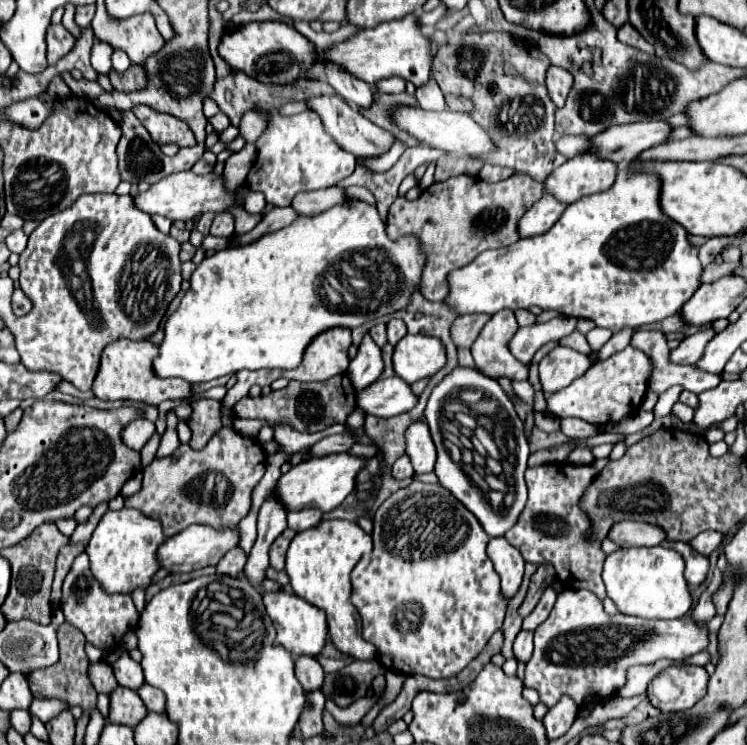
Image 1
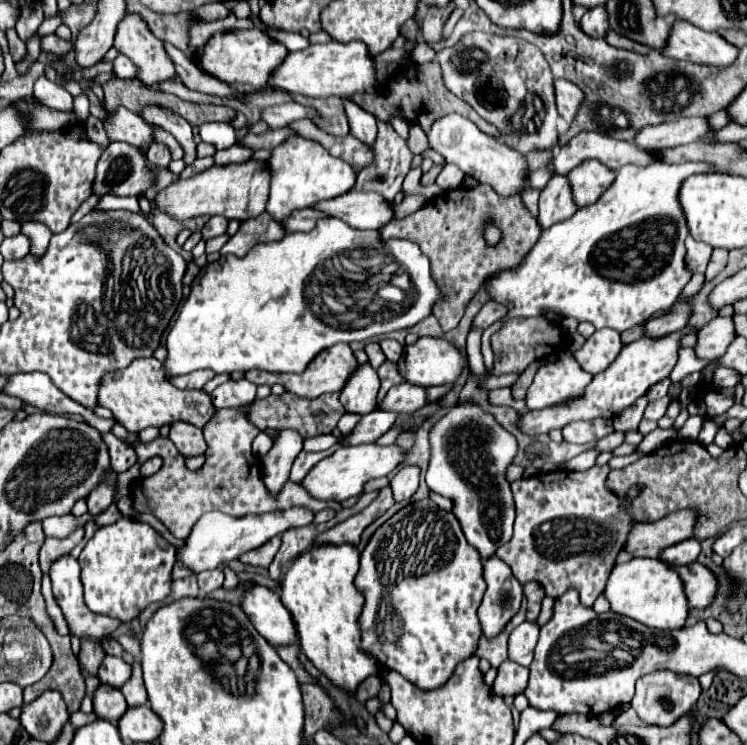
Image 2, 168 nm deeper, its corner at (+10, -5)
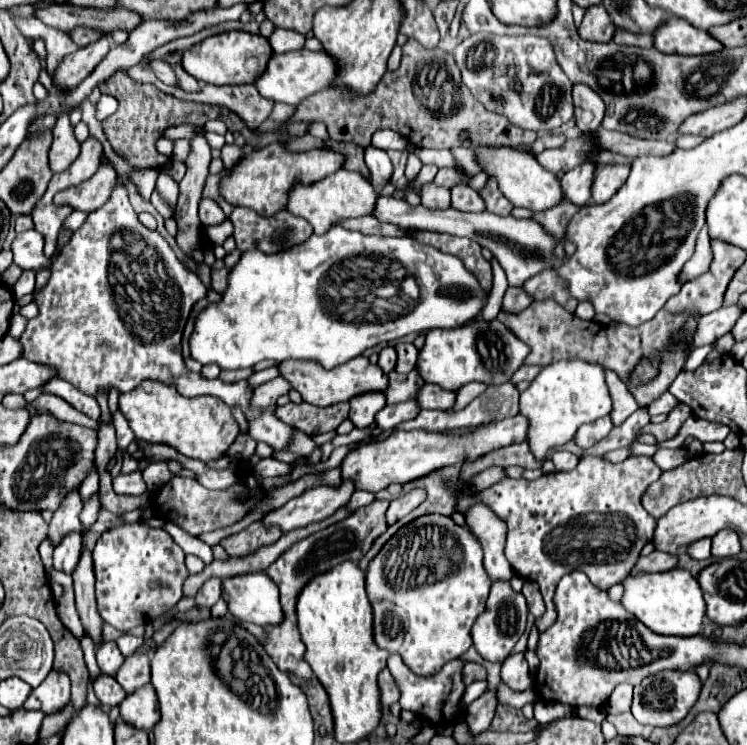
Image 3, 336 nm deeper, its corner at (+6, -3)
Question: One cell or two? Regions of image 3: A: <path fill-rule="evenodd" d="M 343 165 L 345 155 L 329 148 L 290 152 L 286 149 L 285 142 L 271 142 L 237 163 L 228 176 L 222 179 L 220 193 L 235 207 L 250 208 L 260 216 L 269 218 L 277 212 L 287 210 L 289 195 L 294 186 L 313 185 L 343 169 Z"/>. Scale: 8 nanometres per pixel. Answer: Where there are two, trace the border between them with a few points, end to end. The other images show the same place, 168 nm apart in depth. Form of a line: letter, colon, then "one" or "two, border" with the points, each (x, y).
A: one

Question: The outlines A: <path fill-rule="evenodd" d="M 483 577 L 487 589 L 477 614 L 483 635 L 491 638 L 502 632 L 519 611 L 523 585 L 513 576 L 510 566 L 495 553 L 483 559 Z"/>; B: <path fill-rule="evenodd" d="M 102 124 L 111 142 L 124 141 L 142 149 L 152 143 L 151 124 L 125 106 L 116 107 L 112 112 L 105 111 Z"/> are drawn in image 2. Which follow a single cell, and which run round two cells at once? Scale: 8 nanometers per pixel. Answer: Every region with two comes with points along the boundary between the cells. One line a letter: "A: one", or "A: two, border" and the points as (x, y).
A: one
B: one

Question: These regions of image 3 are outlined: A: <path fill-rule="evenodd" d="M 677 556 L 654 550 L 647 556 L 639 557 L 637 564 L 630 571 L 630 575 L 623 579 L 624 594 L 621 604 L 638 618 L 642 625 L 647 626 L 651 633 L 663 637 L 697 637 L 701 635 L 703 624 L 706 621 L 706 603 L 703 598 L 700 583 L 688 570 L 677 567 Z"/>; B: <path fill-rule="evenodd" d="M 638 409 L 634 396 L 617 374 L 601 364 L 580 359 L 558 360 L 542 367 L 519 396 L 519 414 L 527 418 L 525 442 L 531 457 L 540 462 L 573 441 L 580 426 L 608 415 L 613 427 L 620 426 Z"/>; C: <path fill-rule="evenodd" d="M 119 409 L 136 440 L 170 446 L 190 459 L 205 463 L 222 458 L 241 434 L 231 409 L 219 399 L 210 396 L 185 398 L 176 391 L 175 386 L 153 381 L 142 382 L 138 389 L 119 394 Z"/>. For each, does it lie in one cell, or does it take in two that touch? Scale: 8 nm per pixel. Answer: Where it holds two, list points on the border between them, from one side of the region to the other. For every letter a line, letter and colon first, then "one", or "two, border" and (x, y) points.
A: two, border (677, 567), (661, 572), (643, 572), (630, 575)
B: two, border (605, 369), (605, 382), (612, 400), (609, 415)
C: one

